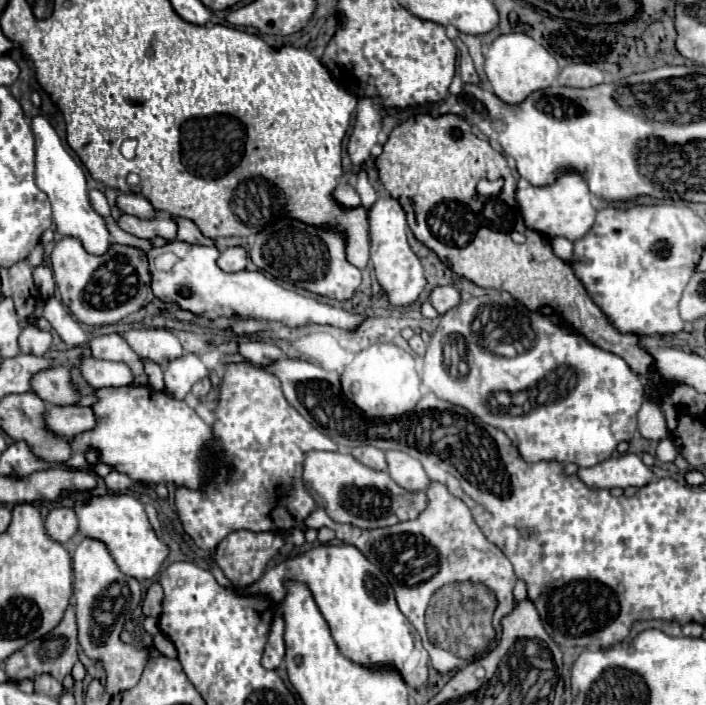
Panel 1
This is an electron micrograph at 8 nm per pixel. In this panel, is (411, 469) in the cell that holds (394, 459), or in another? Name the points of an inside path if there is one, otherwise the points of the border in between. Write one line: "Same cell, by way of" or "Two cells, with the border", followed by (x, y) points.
Same cell, by way of (398, 471)

